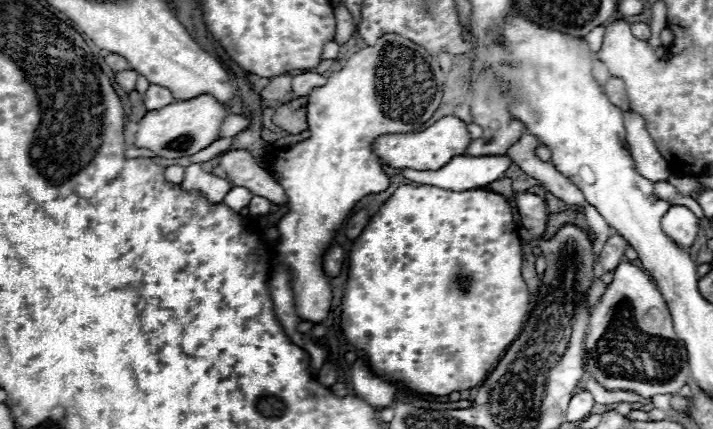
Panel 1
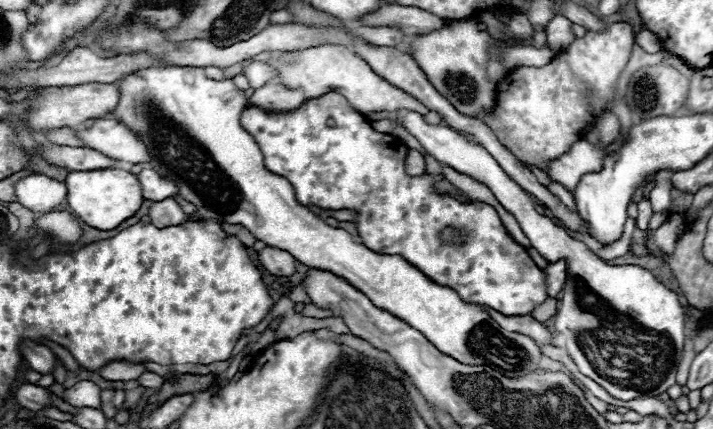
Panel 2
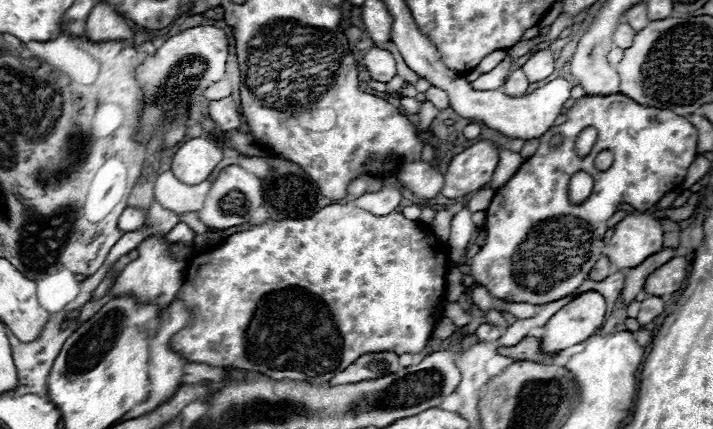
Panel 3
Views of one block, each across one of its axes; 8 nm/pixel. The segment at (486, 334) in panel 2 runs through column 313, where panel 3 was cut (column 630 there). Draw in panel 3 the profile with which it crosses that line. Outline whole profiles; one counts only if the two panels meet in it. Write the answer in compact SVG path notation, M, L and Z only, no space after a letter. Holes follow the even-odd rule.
M630 212L614 228L604 254L616 268L634 268L644 258L660 252L662 246L662 222L650 212Z

